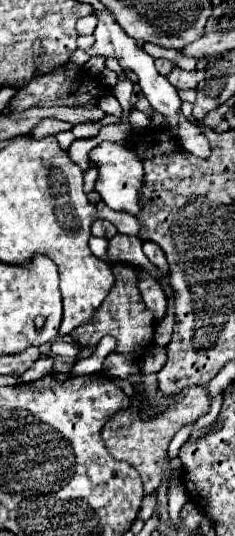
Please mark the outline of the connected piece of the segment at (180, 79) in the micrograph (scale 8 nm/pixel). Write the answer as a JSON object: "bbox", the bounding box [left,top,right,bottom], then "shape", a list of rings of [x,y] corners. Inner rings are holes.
{"bbox":[169,63,211,89],"shape":[[[207,63],[207,67],[205,69],[195,69],[195,71],[183,71],[183,69],[179,69],[179,67],[175,67],[171,73],[169,73],[169,83],[173,83],[173,87],[177,87],[177,89],[187,89],[187,87],[191,87],[191,89],[195,89],[197,87],[197,83],[205,77],[205,73],[207,73],[207,69],[211,67],[211,63]]]}

